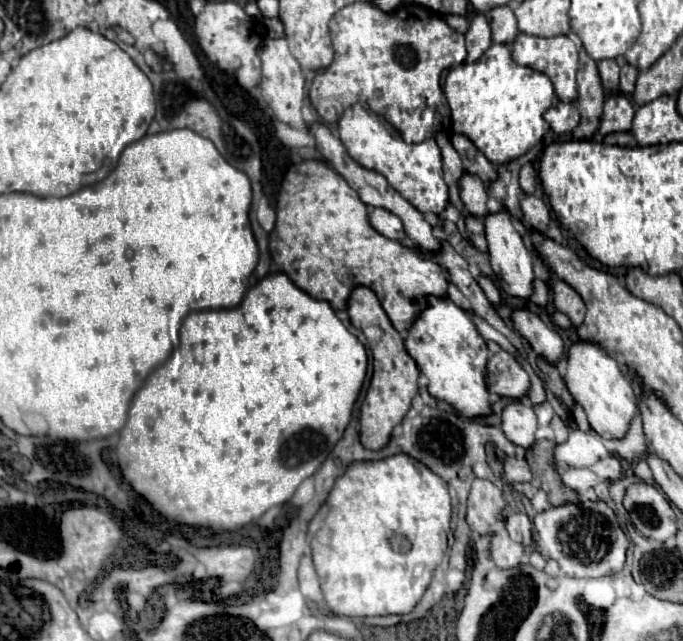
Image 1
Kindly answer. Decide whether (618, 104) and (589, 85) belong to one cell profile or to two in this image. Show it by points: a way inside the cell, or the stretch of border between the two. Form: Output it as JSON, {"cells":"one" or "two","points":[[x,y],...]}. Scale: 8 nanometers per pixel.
{"cells":"two","points":[[597,135],[597,130],[599,129],[599,124],[603,115],[603,104],[605,103],[605,98],[607,95]]}

